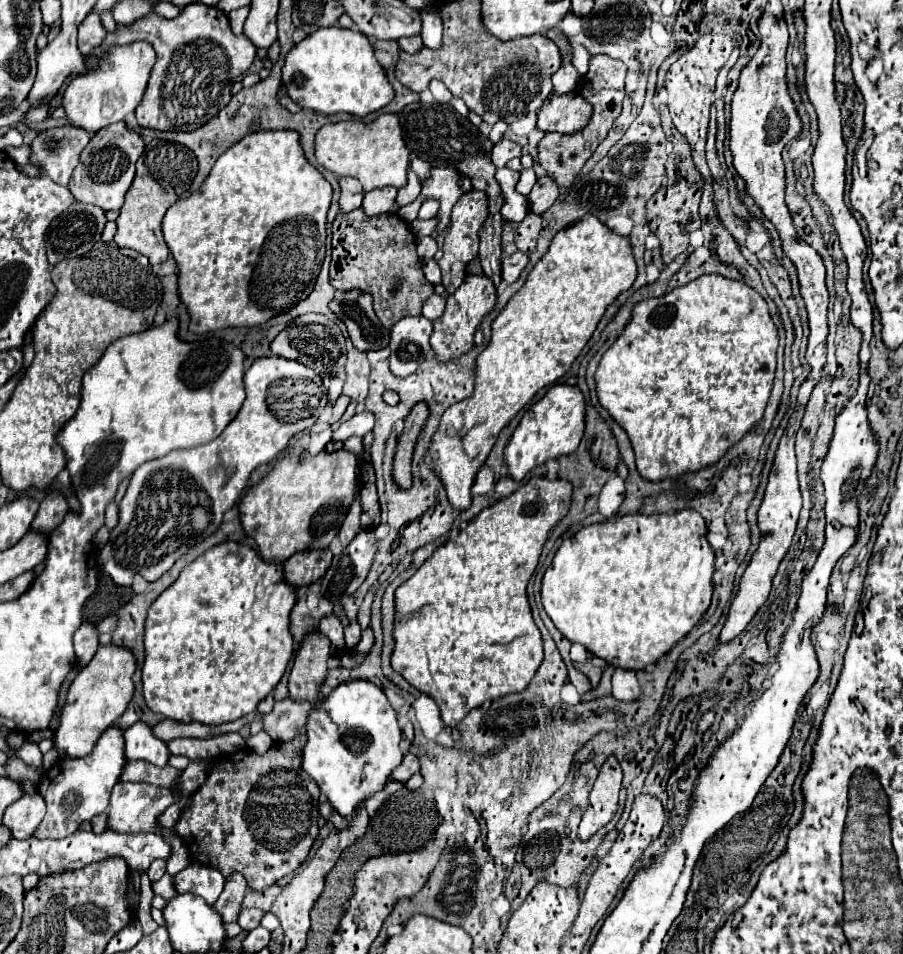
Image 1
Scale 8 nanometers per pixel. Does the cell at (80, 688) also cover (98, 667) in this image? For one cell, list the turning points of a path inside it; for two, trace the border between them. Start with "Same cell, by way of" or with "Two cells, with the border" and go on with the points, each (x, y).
Same cell, by way of (85, 676)

